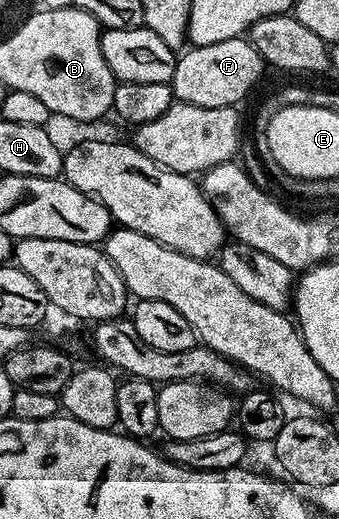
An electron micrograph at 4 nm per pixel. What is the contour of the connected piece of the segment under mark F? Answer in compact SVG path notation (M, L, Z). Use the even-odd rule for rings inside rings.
M246 36L188 48L178 54L173 79L169 82L176 102L197 107L235 107L259 81L265 70L262 55Z

